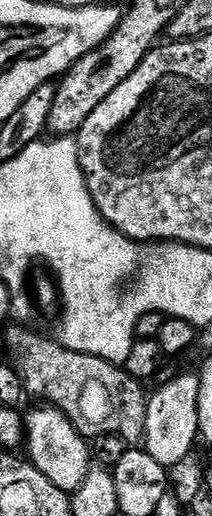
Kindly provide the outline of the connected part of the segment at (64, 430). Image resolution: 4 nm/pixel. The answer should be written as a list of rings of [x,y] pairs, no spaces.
[[[37,406],[30,416],[24,417],[24,421],[24,447],[29,448],[29,463],[36,466],[47,482],[59,486],[59,490],[70,494],[77,492],[79,486],[83,486],[83,478],[87,478],[91,467],[90,441],[81,435],[80,430],[62,412],[52,406]]]

